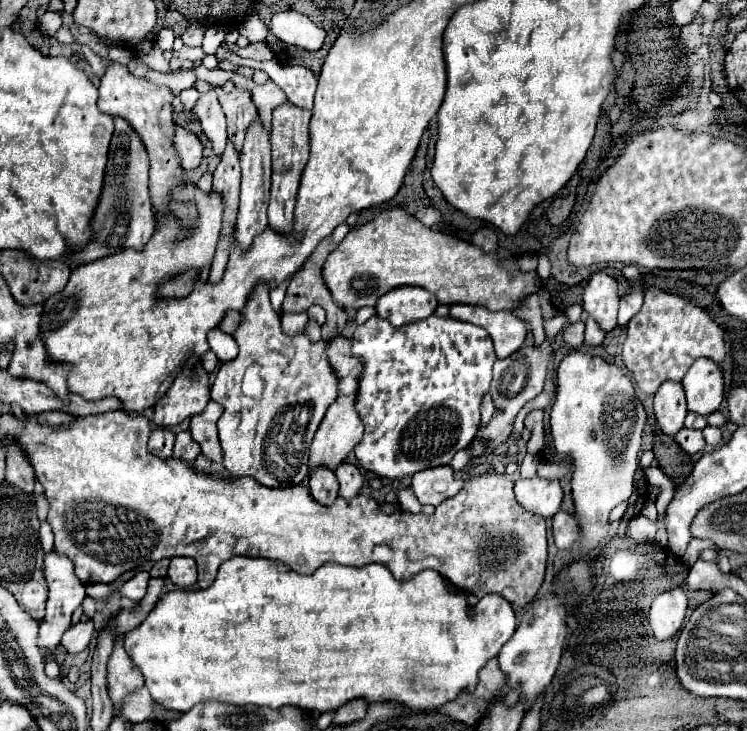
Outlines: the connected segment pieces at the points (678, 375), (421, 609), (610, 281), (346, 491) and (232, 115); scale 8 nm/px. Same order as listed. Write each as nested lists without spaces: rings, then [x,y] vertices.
[[[649,288],[645,292],[643,308],[627,324],[627,338],[621,356],[627,370],[631,370],[635,384],[645,394],[655,394],[659,384],[665,380],[681,382],[689,366],[701,356],[723,364],[726,356],[723,336],[723,328],[713,322],[703,308],[695,306],[679,294]]]
[[[233,556],[225,560],[217,572],[215,582],[205,590],[173,590],[167,592],[163,598],[159,598],[153,606],[153,610],[147,614],[147,618],[125,634],[123,646],[133,664],[143,672],[145,686],[151,692],[151,698],[155,702],[165,704],[165,708],[187,712],[199,702],[225,702],[235,706],[269,706],[269,708],[281,708],[287,704],[299,706],[303,710],[317,710],[327,712],[335,710],[341,704],[353,700],[353,698],[365,698],[367,702],[381,702],[381,700],[399,700],[405,706],[413,710],[427,710],[437,708],[449,700],[453,700],[461,690],[473,690],[477,686],[477,672],[485,666],[485,662],[499,654],[503,644],[513,636],[517,630],[517,618],[513,612],[513,606],[509,600],[505,600],[501,594],[485,594],[477,606],[475,606],[475,618],[467,612],[469,604],[465,598],[455,596],[447,590],[443,578],[435,570],[423,570],[417,574],[417,578],[399,582],[393,578],[393,574],[383,564],[369,564],[365,568],[349,568],[339,564],[323,564],[315,574],[297,574],[295,570],[287,568],[281,562],[265,560],[265,558],[249,558],[249,556]]]
[[[605,272],[593,274],[583,292],[583,308],[605,332],[613,330],[617,326],[619,310],[617,280]]]
[[[341,462],[335,468],[337,480],[339,480],[339,494],[345,498],[353,498],[359,494],[361,486],[363,486],[363,474],[359,472],[359,468],[351,462]]]
[[[196,80],[194,87],[201,93],[214,89],[220,100],[223,112],[227,116],[227,132],[229,140],[235,144],[237,150],[243,148],[243,138],[249,124],[257,116],[257,108],[251,100],[251,92],[245,88],[233,88],[233,92],[225,93],[221,87],[212,85],[204,80]]]

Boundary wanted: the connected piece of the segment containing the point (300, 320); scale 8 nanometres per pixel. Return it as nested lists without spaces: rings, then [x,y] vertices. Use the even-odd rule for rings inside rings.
[[[299,312],[299,314],[281,314],[281,328],[283,328],[285,336],[303,334],[305,328],[307,328],[307,322],[309,322],[309,316],[305,312]]]

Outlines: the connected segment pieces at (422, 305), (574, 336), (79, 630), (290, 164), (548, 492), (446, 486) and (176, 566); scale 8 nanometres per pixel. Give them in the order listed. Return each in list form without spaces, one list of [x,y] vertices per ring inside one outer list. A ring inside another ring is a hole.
[[[399,286],[383,294],[377,304],[377,316],[389,320],[393,326],[405,326],[413,320],[429,318],[439,306],[437,298],[419,286]]]
[[[579,320],[579,322],[573,322],[567,326],[567,330],[563,332],[563,340],[569,346],[579,348],[579,346],[583,346],[583,334],[585,334],[585,322]]]
[[[91,620],[85,622],[85,624],[79,622],[63,634],[61,644],[65,646],[67,652],[75,654],[75,652],[81,652],[90,644],[91,636],[93,636],[93,622]]]
[[[285,102],[273,110],[271,122],[271,146],[273,146],[273,182],[271,182],[271,202],[269,202],[269,226],[277,232],[293,230],[293,208],[299,188],[299,178],[303,166],[309,158],[309,120],[311,110],[299,108],[291,102]]]
[[[533,476],[529,480],[519,478],[515,482],[515,498],[523,508],[551,518],[563,502],[563,490],[559,480],[545,480],[539,476]]]
[[[437,466],[421,470],[413,476],[411,488],[421,504],[441,504],[445,498],[455,496],[463,487],[464,481],[455,478],[451,466]]]
[[[171,558],[167,576],[169,576],[169,580],[171,580],[173,584],[177,584],[179,588],[189,588],[189,586],[193,586],[195,580],[197,580],[195,560],[189,560],[189,558]]]

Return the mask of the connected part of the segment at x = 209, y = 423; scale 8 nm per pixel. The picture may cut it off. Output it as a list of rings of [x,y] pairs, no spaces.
[[[209,402],[207,408],[191,418],[189,424],[189,432],[193,436],[193,440],[201,446],[201,452],[215,462],[221,462],[221,446],[219,446],[219,438],[217,438],[217,420],[221,416],[223,408],[217,402]]]

